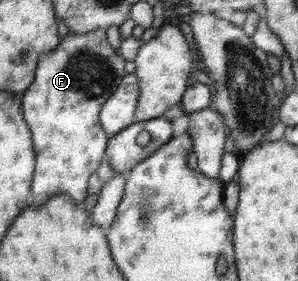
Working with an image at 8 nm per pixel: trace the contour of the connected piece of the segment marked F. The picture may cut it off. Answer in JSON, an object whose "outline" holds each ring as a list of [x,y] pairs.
{"outline":[[[93,31],[88,35],[74,35],[70,32],[61,40],[58,49],[41,56],[35,83],[26,88],[21,97],[24,120],[28,125],[32,124],[32,141],[38,160],[32,182],[34,203],[42,204],[56,194],[68,194],[76,203],[83,204],[88,196],[88,178],[102,164],[109,144],[110,137],[102,128],[99,112],[120,85],[121,79],[127,75],[125,62],[125,58],[109,45],[104,31]]]}

